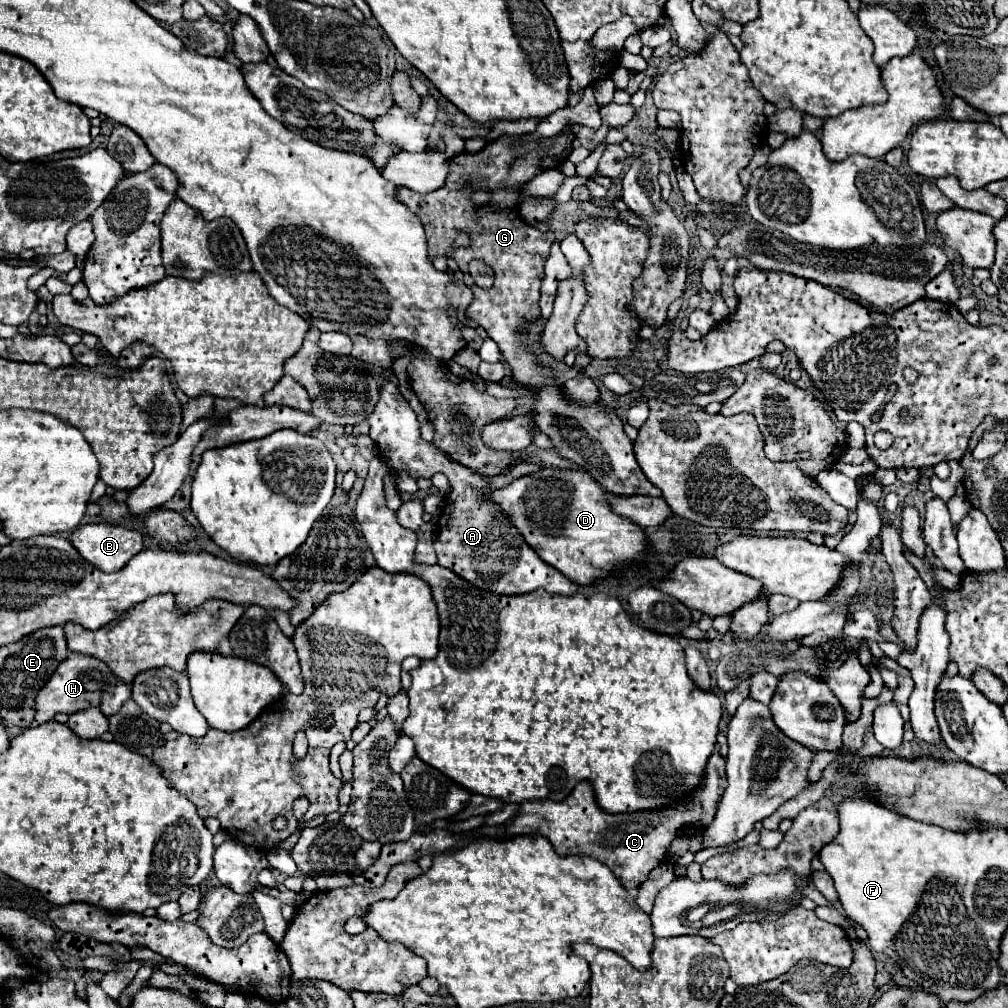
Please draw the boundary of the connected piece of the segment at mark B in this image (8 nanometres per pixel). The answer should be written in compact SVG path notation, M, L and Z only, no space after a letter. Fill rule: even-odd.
M108 523L80 525L70 541L88 563L106 573L120 571L144 547L140 531Z

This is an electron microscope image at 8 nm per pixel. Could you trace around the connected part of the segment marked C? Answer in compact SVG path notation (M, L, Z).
M714 753L708 761L706 767L706 777L702 781L704 785L700 789L696 789L696 793L690 793L686 799L680 799L678 805L674 807L666 807L664 811L640 811L640 813L620 813L620 815L610 815L598 809L596 799L592 795L592 785L588 781L582 781L576 785L576 789L568 795L568 799L556 803L556 801L526 801L520 805L518 813L506 821L506 837L516 837L516 835L530 835L532 831L540 833L542 837L546 837L552 847L556 849L556 853L560 855L588 855L600 863L604 863L608 869L612 869L612 873L620 879L620 883L626 889L638 889L650 875L650 871L654 867L658 867L658 863L662 863L664 859L668 859L666 847L668 843L680 835L680 831L686 825L700 825L706 827L710 825L710 821L716 815L716 805L726 789L726 761Z

